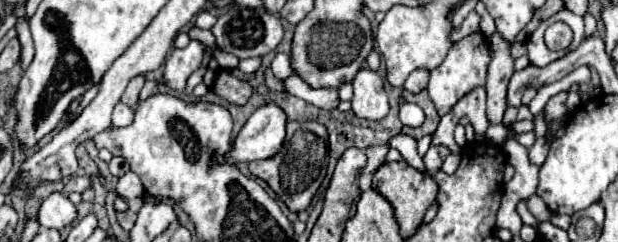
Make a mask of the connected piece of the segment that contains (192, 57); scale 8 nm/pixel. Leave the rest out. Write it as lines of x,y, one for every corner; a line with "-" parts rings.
191,41
185,49
173,49
165,61
165,73
163,73
165,83
171,89
183,93
189,75
201,67
203,55
205,55
205,45
199,41

